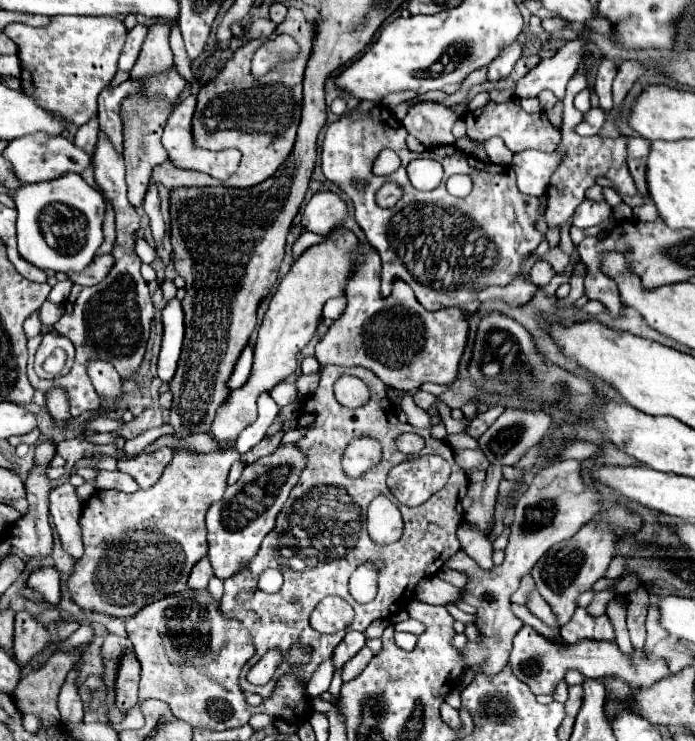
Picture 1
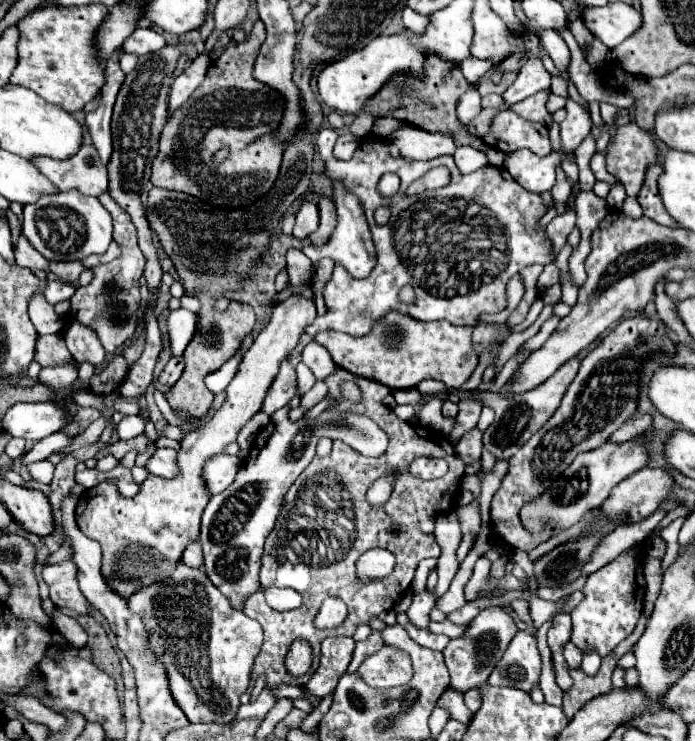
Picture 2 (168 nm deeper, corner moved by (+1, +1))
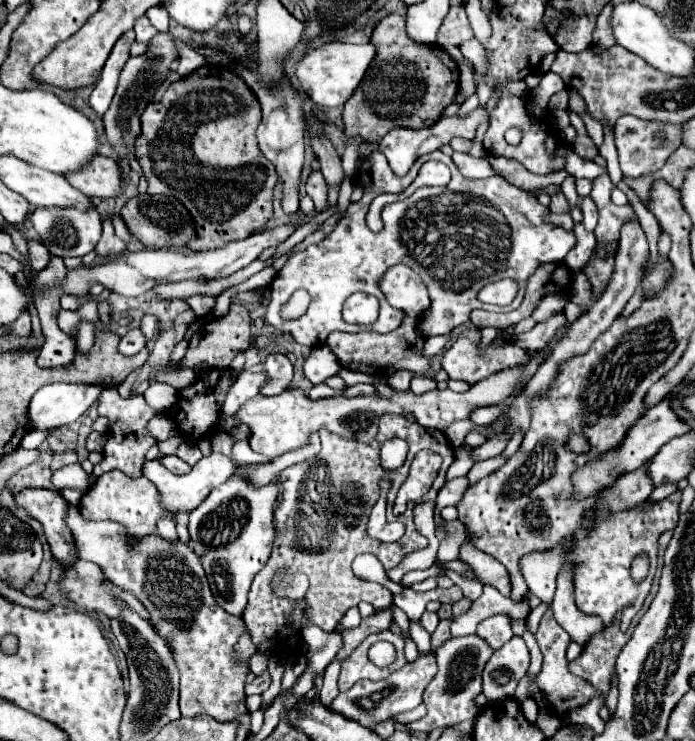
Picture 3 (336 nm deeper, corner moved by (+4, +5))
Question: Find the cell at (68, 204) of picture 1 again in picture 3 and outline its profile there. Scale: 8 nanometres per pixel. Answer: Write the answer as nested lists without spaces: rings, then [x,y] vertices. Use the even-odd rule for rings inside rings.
[[[39,208],[31,214],[31,224],[43,236],[49,252],[53,252],[61,258],[67,258],[67,256],[83,258],[85,254],[95,250],[95,246],[101,238],[101,216],[95,208],[91,208],[87,212],[73,210],[73,208]]]

